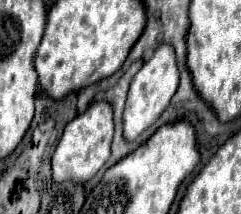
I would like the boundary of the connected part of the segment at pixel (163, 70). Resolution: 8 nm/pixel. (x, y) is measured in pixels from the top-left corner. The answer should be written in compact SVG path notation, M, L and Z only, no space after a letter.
M163 44L155 50L155 54L141 66L141 70L133 76L125 110L123 110L123 136L127 142L133 142L145 128L149 128L169 106L173 94L179 86L179 70L175 62L175 50L169 44Z

